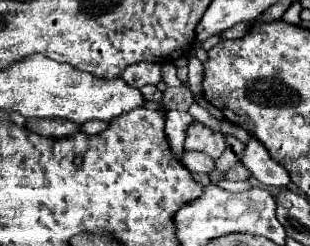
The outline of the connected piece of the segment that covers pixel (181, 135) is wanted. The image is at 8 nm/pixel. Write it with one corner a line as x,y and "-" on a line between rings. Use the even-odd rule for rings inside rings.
169,111
167,121
165,121
165,137
169,141
171,153
175,153
177,159
183,159
181,147
185,141
185,129
193,123
193,117
187,111

